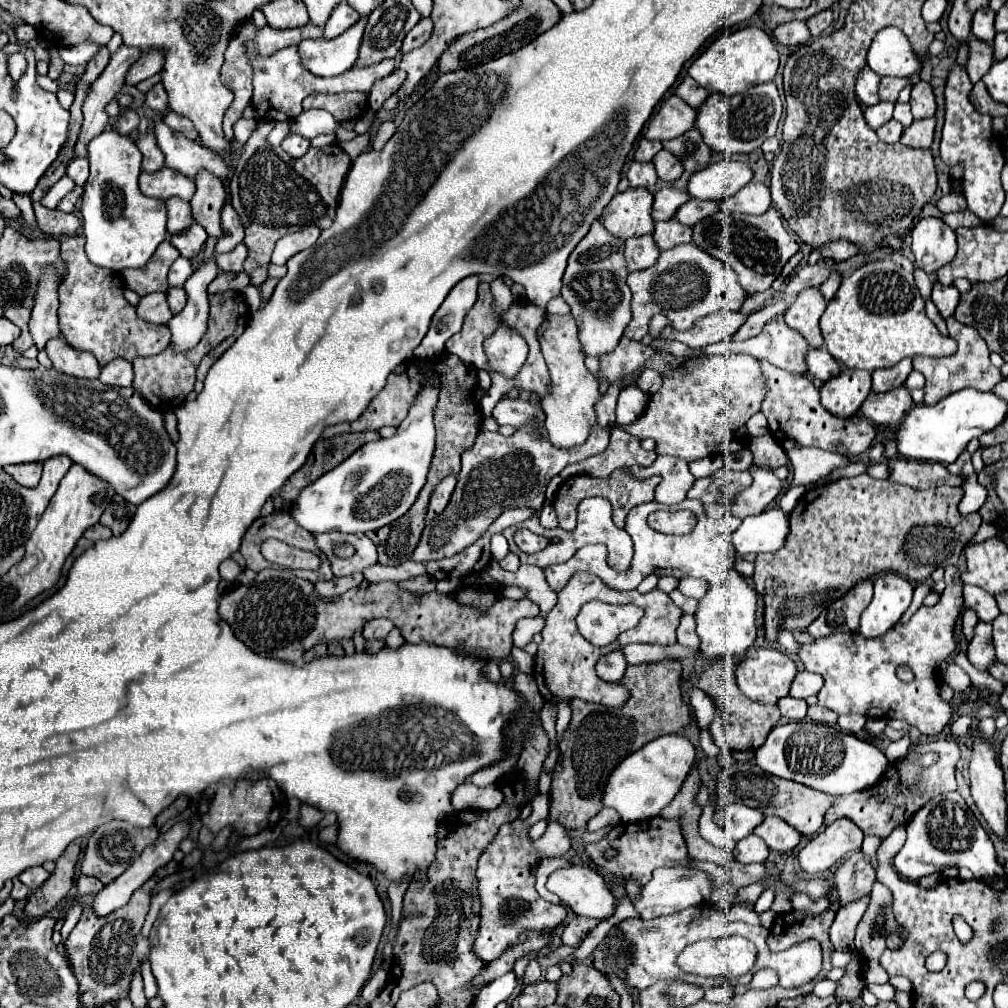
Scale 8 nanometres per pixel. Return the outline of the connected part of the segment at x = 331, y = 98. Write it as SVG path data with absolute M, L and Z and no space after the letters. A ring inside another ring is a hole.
M358 91L338 93L338 95L312 93L304 99L304 109L310 109L310 107L320 107L330 111L336 121L360 119L366 109L366 93L358 93Z

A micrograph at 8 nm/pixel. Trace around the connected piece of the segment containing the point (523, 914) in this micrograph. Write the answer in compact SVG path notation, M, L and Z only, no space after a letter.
M538 793L532 799L532 815L528 819L516 819L512 823L504 823L494 837L494 841L486 847L486 851L480 855L478 861L478 891L482 899L482 911L480 911L480 929L478 937L474 941L474 951L486 961L494 961L504 953L504 949L510 949L512 945L524 941L526 931L536 931L540 935L550 935L562 921L566 919L566 907L544 901L538 891L534 889L534 873L536 873L542 857L562 857L570 851L572 839L568 835L568 829L560 825L558 821L550 821L546 833L538 843L528 839L528 829L532 823L548 817L548 797Z

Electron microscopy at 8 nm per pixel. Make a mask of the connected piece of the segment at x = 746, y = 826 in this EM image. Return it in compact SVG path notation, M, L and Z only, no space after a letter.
M732 803L722 809L716 809L714 821L718 827L726 831L726 835L730 835L734 841L740 841L746 835L750 835L756 829L756 825L764 821L764 815L760 813L760 809Z

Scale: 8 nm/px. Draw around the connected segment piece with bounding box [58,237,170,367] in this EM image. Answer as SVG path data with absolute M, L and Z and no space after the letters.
M84 237L64 239L60 257L66 263L66 275L58 287L58 325L62 337L74 349L92 351L104 367L116 357L132 361L136 357L156 355L168 347L170 331L166 329L166 325L152 325L136 315L136 309L122 295L122 277L110 269L98 267L88 261L84 253Z

